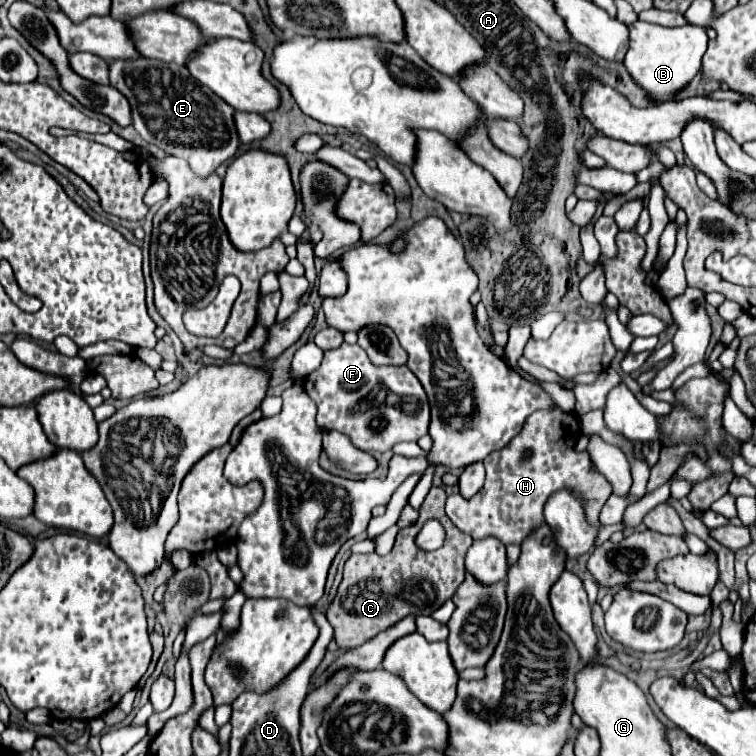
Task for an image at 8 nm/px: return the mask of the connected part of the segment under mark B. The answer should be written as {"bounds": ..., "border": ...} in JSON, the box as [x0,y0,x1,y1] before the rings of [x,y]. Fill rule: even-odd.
{"bounds":[625,21,707,101],"border":[[[633,21],[629,29],[629,49],[625,55],[625,65],[631,77],[649,93],[653,101],[669,101],[677,95],[699,71],[703,53],[707,51],[705,27],[661,27],[645,21]]]}

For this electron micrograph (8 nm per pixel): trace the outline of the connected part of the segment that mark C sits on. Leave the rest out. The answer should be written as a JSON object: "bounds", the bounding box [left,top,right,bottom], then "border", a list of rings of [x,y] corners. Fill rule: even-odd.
{"bounds":[325,487,473,649],"border":[[[431,487],[417,523],[399,529],[393,549],[387,555],[351,555],[343,569],[343,581],[337,589],[335,599],[325,611],[331,627],[335,629],[335,643],[341,649],[361,645],[375,633],[395,625],[407,615],[431,615],[447,599],[453,597],[457,587],[465,579],[465,557],[473,539],[459,531],[445,517],[447,493],[443,487]],[[437,519],[445,529],[445,543],[437,551],[423,551],[417,547],[415,537],[425,521]]]}

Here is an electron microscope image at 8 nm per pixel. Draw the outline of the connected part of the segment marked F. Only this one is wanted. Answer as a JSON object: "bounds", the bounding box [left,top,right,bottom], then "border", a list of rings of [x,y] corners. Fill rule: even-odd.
{"bounds":[305,343,429,451],"border":[[[343,343],[337,349],[325,351],[321,367],[307,375],[305,391],[317,403],[317,425],[325,431],[345,433],[361,451],[387,451],[399,441],[417,441],[427,433],[429,401],[419,379],[405,365],[373,365],[359,345]]]}

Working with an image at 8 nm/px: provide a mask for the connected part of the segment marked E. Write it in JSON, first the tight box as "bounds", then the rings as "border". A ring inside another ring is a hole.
{"bounds":[109,57,239,177],"border":[[[139,57],[139,59],[115,59],[109,63],[109,81],[115,89],[119,89],[133,109],[133,127],[135,131],[149,143],[155,143],[159,149],[183,157],[189,161],[191,169],[201,177],[213,173],[223,161],[231,159],[239,147],[239,137],[233,121],[233,109],[221,99],[211,93],[205,85],[199,85],[189,73],[187,67],[179,67],[175,63],[165,63],[159,59]]]}

